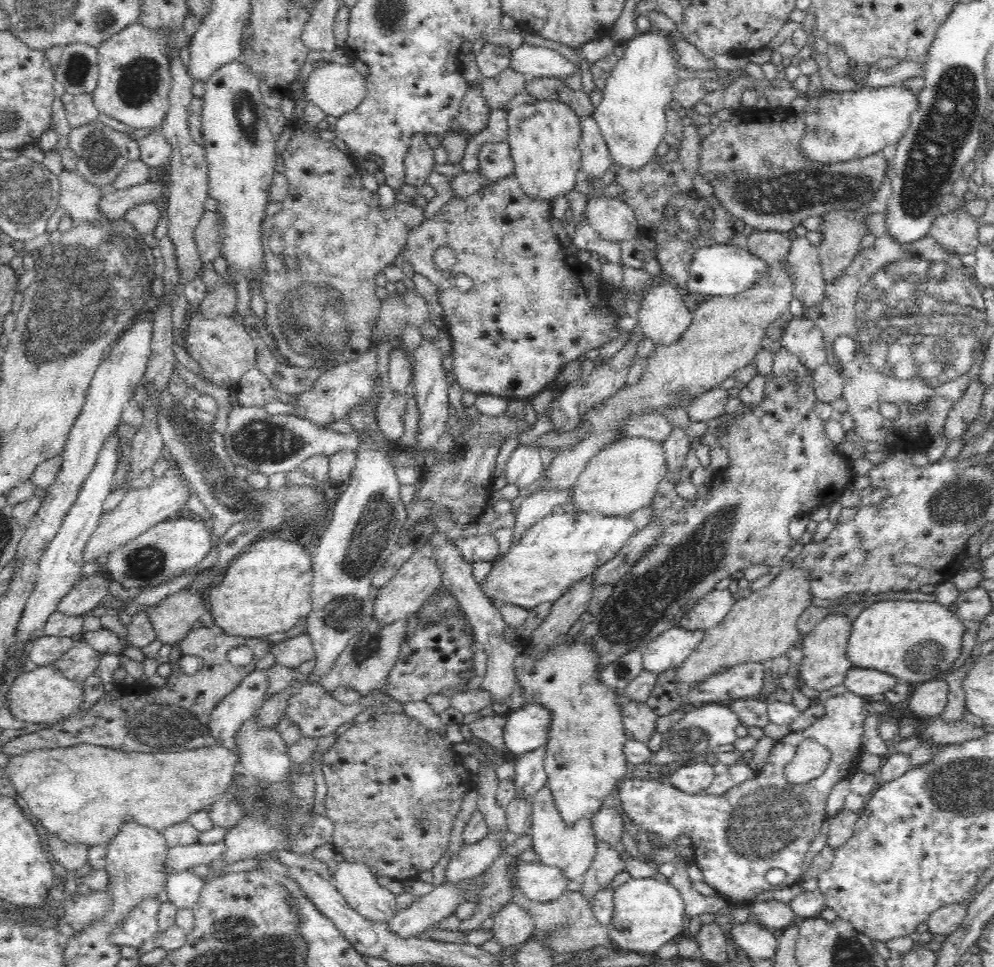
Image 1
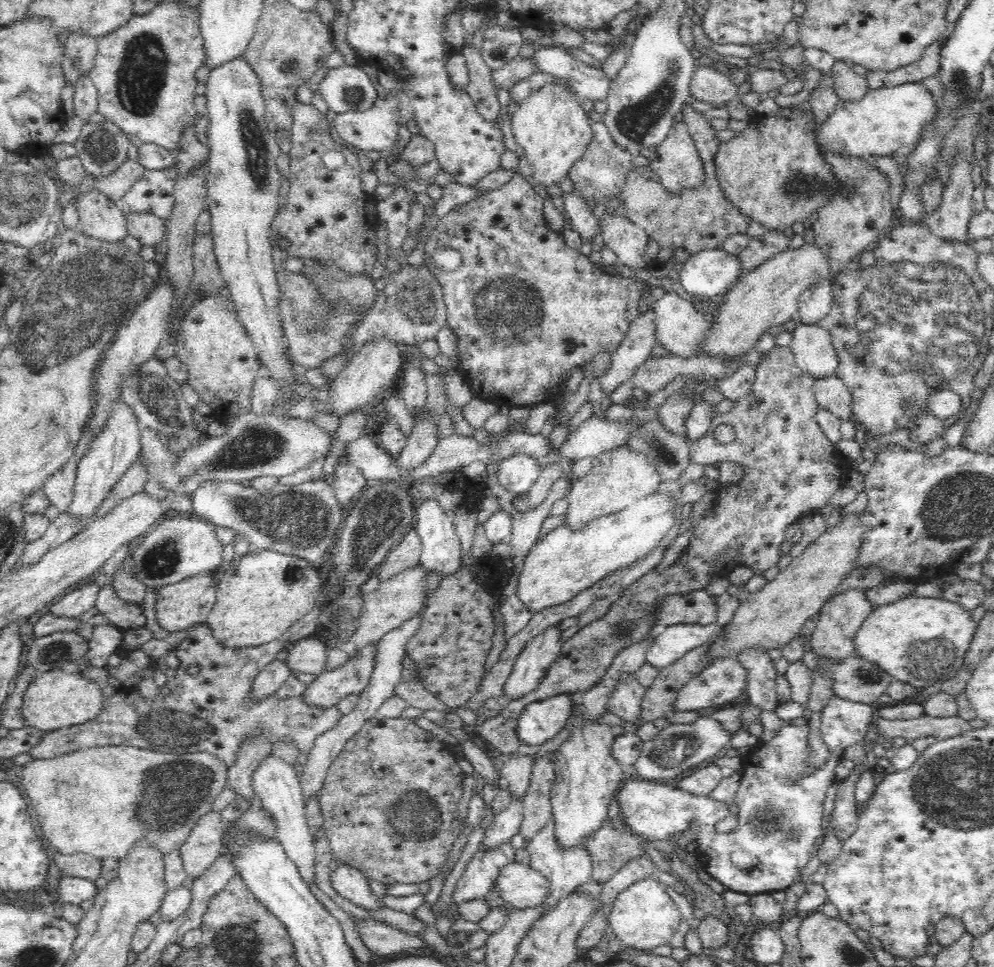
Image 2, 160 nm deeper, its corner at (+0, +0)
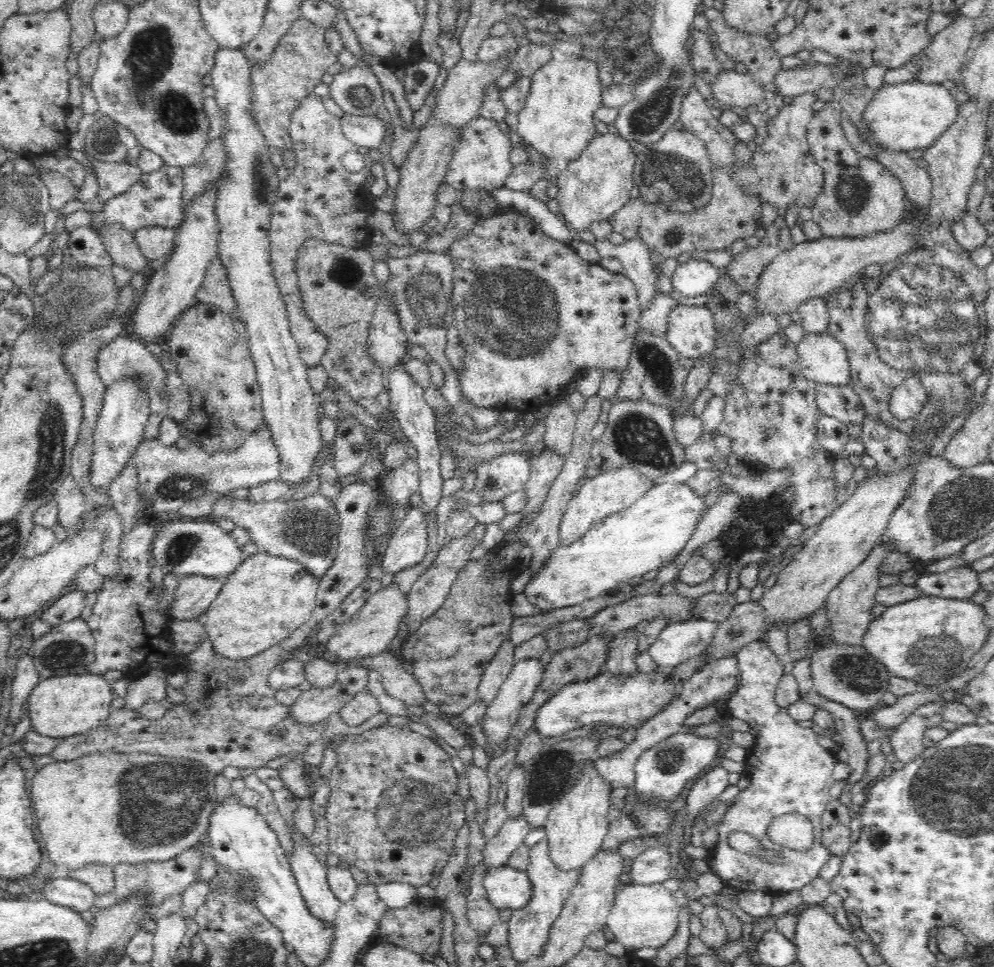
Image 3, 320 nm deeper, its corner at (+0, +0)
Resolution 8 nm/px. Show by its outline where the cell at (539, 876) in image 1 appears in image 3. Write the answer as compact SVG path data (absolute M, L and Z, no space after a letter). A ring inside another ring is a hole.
M507 864L503 867L490 869L484 877L483 887L487 897L498 909L522 908L532 898L532 883L527 871L514 870Z

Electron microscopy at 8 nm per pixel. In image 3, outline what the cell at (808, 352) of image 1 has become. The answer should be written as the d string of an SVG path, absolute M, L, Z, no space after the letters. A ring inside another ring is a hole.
M830 333L805 334L797 345L798 362L808 381L832 386L846 386L851 367L845 346Z

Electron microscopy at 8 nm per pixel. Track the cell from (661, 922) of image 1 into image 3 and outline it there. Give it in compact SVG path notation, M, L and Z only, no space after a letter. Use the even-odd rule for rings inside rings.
M662 883L636 884L621 886L615 896L615 904L607 918L607 928L614 934L615 940L621 942L626 949L636 950L642 947L658 949L664 946L675 934L679 925L681 907L676 903L678 894L668 891Z

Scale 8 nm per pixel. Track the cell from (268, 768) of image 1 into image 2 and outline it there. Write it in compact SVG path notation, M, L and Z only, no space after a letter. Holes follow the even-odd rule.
M268 754L264 758L264 762L252 774L252 787L254 787L256 798L275 819L275 838L282 844L285 854L298 867L304 882L308 886L312 886L315 879L315 841L310 835L310 829L308 829L307 804L304 803L304 791L302 791L300 778L296 775L294 767L286 764L281 758Z

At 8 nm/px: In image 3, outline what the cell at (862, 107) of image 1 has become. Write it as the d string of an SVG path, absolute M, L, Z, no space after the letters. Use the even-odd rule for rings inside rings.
M918 80L898 85L886 84L868 104L863 124L869 128L869 138L873 144L881 148L898 152L924 150L954 124L959 108L960 104L949 92L949 85L924 84Z

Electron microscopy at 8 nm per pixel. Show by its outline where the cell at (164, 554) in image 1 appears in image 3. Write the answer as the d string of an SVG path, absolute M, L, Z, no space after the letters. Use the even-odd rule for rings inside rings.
M164 517L164 526L157 532L156 538L152 540L152 548L150 548L150 558L153 566L162 566L166 574L172 573L179 579L188 577L189 575L202 575L209 578L227 578L238 569L238 566L244 562L242 558L242 547L230 533L217 525L216 522L198 522L195 520L185 520L178 517Z

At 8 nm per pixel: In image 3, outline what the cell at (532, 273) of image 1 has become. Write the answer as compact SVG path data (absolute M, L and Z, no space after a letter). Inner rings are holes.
M515 208L500 210L496 215L478 220L472 231L453 243L446 251L452 257L453 264L452 304L455 308L453 326L459 330L465 350L464 364L457 372L464 400L474 404L476 408L492 408L500 412L514 410L533 413L547 404L552 405L557 398L561 397L561 394L569 387L574 374L581 369L626 370L629 366L634 337L639 328L638 320L642 314L635 284L622 272L612 273L602 267L599 262L591 263L582 259L570 245L548 238L531 216L522 214Z

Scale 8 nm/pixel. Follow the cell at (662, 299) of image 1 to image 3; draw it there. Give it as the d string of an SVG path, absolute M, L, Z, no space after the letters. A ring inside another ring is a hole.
M676 304L668 314L666 340L682 356L697 359L716 347L716 326L711 310L705 305Z

